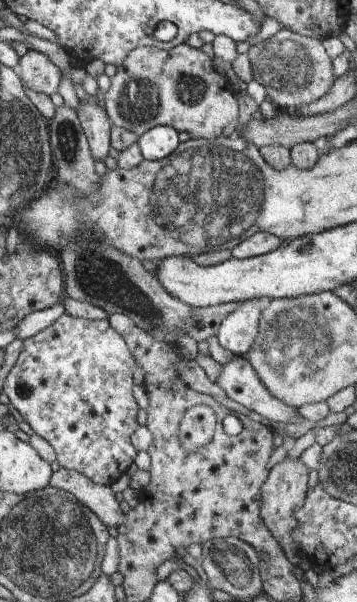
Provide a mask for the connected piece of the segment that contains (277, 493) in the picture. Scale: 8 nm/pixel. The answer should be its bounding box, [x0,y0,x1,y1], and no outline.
[260,457,309,567]

